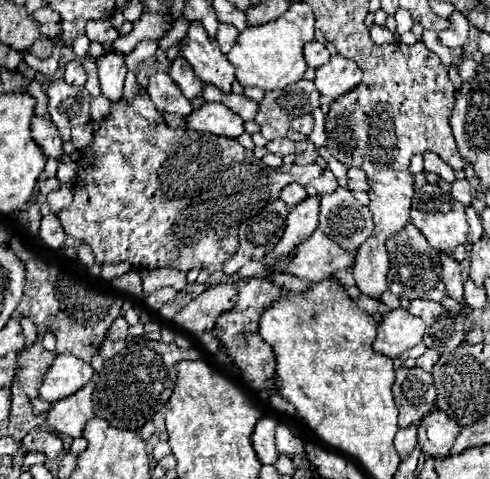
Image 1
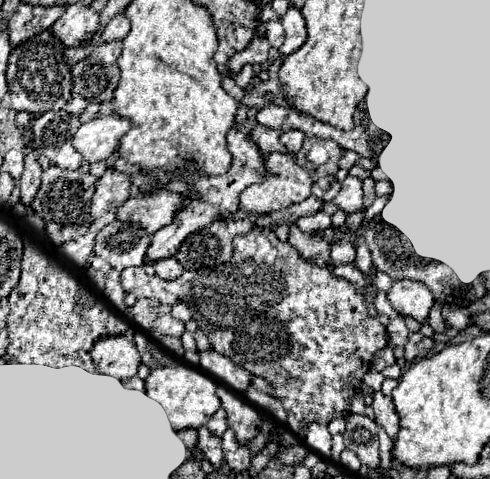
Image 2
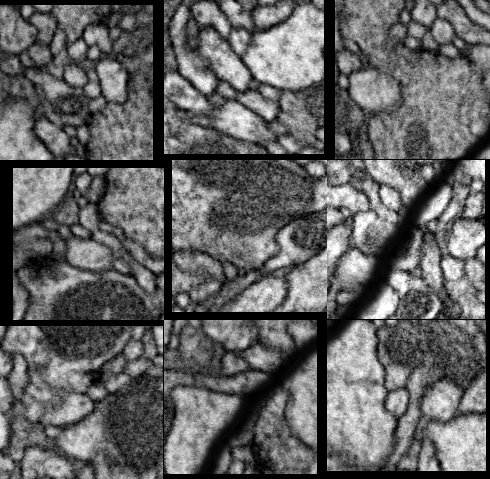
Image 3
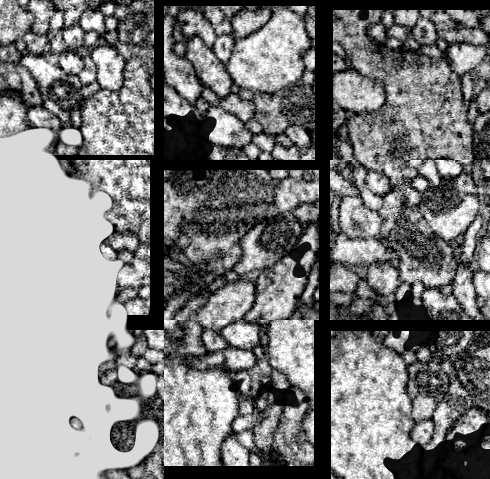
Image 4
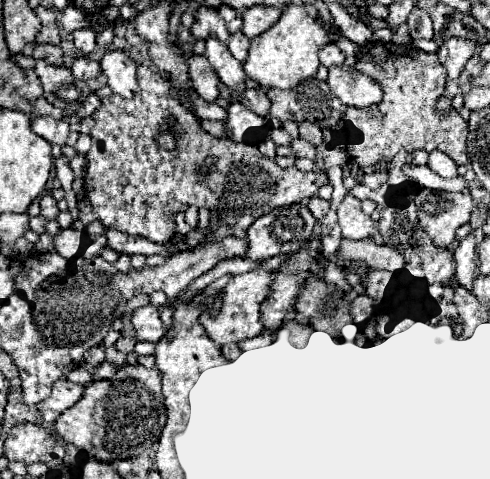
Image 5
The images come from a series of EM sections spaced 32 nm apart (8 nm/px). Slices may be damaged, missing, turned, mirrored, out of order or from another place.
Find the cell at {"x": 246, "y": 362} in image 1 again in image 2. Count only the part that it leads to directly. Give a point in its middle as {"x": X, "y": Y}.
{"x": 212, "y": 194}

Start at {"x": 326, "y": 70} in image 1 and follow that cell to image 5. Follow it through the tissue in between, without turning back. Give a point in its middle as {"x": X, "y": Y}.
{"x": 357, "y": 90}

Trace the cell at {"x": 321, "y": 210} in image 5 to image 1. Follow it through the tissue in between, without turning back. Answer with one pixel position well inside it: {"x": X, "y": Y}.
{"x": 294, "y": 194}

